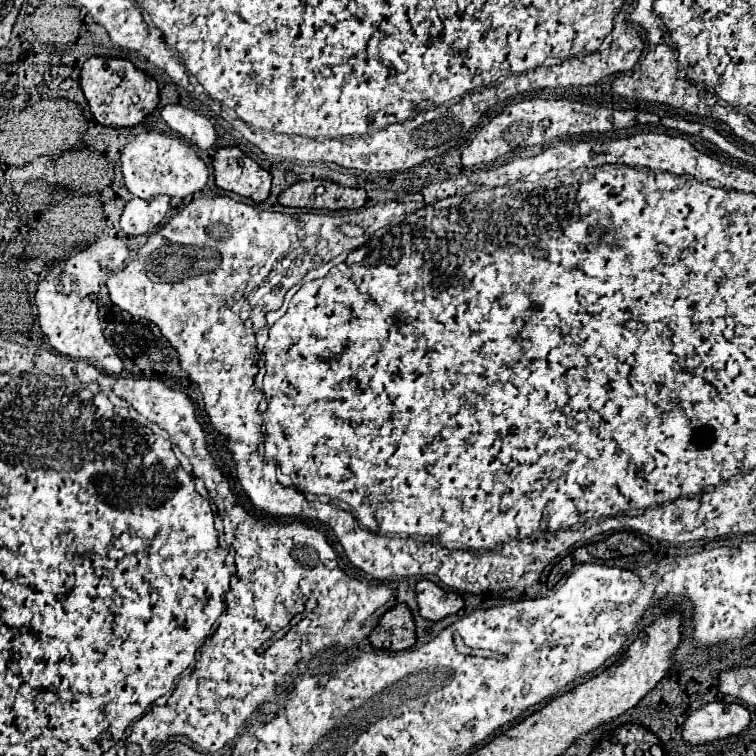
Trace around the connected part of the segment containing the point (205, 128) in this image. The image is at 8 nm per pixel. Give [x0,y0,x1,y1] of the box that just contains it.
[159,104,217,150]

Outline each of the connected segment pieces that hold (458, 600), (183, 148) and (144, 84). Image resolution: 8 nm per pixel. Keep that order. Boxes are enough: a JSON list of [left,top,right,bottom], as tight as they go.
[[417,580,463,622],[121,132,209,198],[79,56,159,128]]

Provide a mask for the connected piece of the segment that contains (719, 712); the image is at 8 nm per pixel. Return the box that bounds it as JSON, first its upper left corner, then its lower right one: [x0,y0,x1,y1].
[683,702,751,744]

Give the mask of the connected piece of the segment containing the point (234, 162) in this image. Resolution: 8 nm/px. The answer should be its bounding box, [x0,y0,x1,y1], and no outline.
[213,146,271,202]

